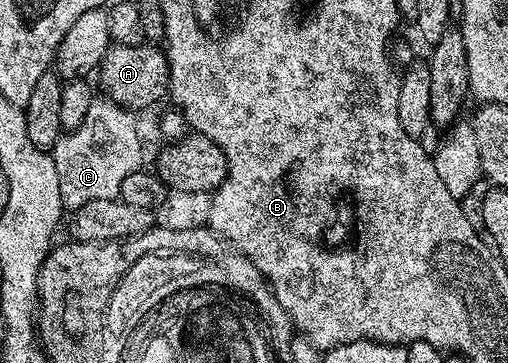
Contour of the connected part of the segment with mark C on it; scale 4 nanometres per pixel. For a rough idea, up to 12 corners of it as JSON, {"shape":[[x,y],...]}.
{"shape":[[94,99],[53,157],[68,211],[140,173],[136,115]]}

